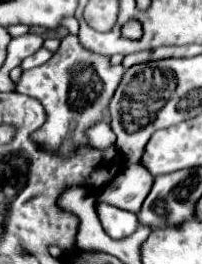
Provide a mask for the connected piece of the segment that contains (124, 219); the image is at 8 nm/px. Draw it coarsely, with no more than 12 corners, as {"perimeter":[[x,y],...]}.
{"perimeter":[[98,203],[96,213],[112,239],[130,237],[136,215]]}

